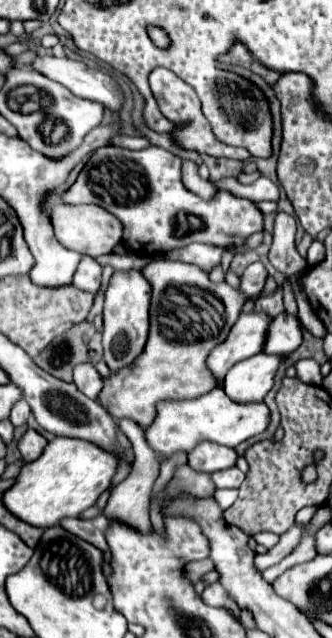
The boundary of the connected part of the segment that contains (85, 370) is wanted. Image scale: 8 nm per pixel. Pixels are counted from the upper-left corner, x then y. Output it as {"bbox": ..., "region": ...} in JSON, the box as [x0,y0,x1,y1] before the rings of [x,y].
{"bbox":[74,363,102,399],"region":[[[82,363],[74,369],[74,383],[90,399],[96,399],[102,389],[102,377],[92,363]]]}

